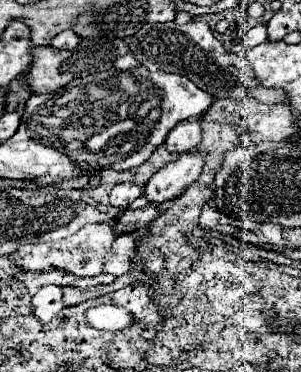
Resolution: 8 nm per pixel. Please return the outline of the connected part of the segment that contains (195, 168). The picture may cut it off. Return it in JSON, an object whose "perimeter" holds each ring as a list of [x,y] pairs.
{"perimeter":[[[199,151],[179,155],[175,161],[159,169],[145,185],[145,197],[149,203],[165,203],[177,199],[199,177],[203,169],[203,155]]]}

